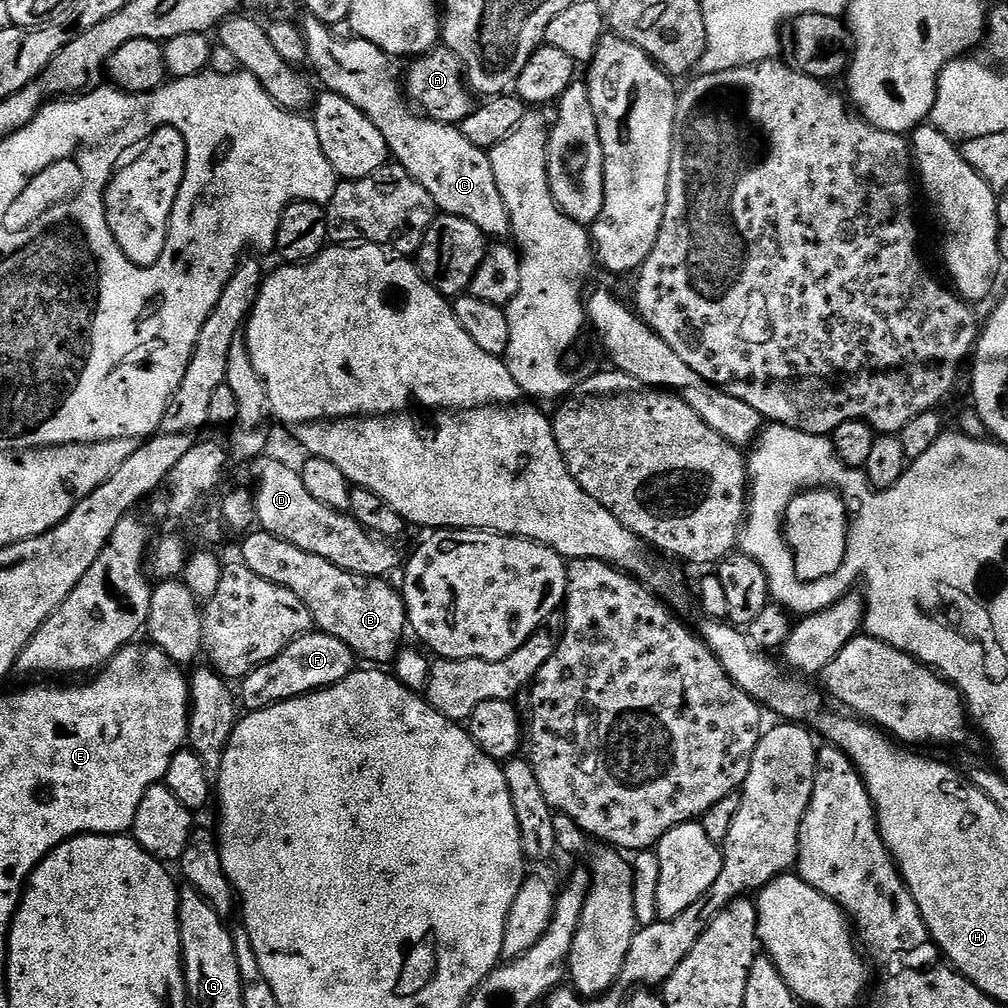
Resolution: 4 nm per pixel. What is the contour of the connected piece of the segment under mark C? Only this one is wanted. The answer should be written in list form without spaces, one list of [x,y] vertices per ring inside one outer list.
[[[311,18],[305,21],[302,27],[308,47],[307,63],[312,64],[313,70],[316,71],[315,79],[320,79],[327,91],[338,94],[346,98],[346,102],[358,106],[358,110],[362,110],[362,114],[366,114],[366,118],[370,118],[370,122],[374,122],[374,126],[382,130],[382,138],[386,138],[391,159],[403,166],[410,178],[414,178],[414,182],[419,182],[425,188],[426,194],[434,198],[437,209],[446,216],[466,218],[466,222],[472,222],[490,238],[511,237],[510,214],[506,210],[506,202],[502,202],[502,194],[498,194],[493,157],[485,149],[468,141],[466,134],[462,134],[457,125],[430,120],[414,110],[401,77],[399,80],[392,69],[393,61],[378,46],[374,46],[374,42],[366,42],[359,38],[343,40],[340,36],[332,36],[333,29],[329,25]]]

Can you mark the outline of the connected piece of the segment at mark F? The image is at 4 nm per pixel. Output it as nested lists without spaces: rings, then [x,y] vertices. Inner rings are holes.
[[[313,630],[290,642],[290,646],[286,646],[286,650],[282,650],[282,654],[278,654],[270,662],[246,674],[238,684],[238,700],[243,707],[245,704],[248,712],[266,710],[283,700],[305,696],[308,692],[316,692],[320,688],[329,688],[342,682],[357,664],[358,658],[350,650],[350,646],[346,646],[346,642],[325,632]]]

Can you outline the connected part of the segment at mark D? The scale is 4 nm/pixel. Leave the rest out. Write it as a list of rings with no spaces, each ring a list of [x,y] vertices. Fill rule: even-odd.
[[[264,458],[255,465],[256,484],[256,518],[259,527],[265,532],[282,538],[282,542],[290,542],[290,546],[298,546],[298,550],[306,550],[306,554],[318,554],[318,558],[326,558],[326,562],[334,562],[334,566],[342,566],[342,570],[350,570],[350,574],[362,574],[363,576],[387,577],[387,572],[392,572],[401,567],[402,556],[396,549],[395,543],[381,540],[372,532],[367,532],[348,512],[330,510],[322,502],[312,497],[302,483],[299,471],[295,467],[283,464],[280,460],[268,460]]]

